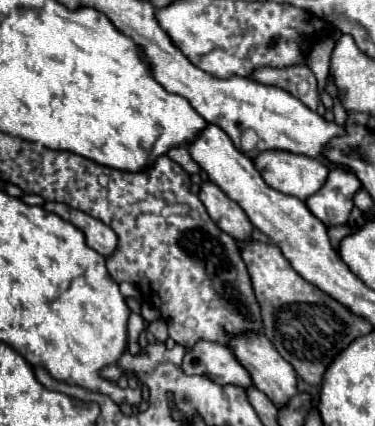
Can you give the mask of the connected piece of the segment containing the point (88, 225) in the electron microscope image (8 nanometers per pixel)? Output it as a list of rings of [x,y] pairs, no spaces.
[[[47,201],[43,207],[47,211],[51,211],[51,213],[55,213],[55,215],[59,215],[61,219],[73,223],[79,231],[83,231],[89,247],[93,247],[103,257],[107,257],[107,255],[111,255],[115,251],[117,235],[115,235],[115,231],[111,227],[101,223],[99,219],[93,219],[91,215],[85,215],[83,211],[77,211],[77,209],[69,207],[69,205],[63,205],[63,203]]]

